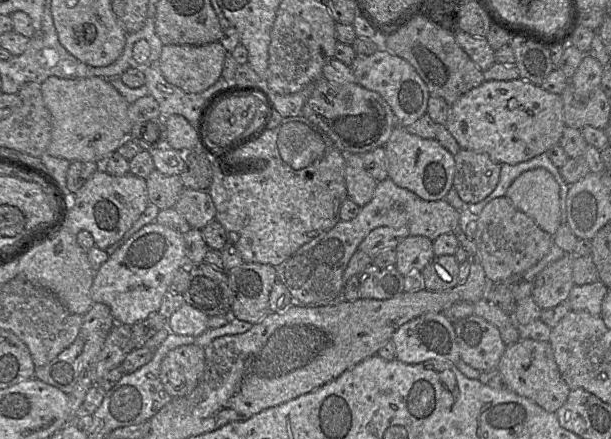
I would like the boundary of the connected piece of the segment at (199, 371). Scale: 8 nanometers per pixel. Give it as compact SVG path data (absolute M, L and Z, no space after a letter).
M194 344L182 345L162 359L160 381L172 398L183 397L199 385L205 371L204 348Z

